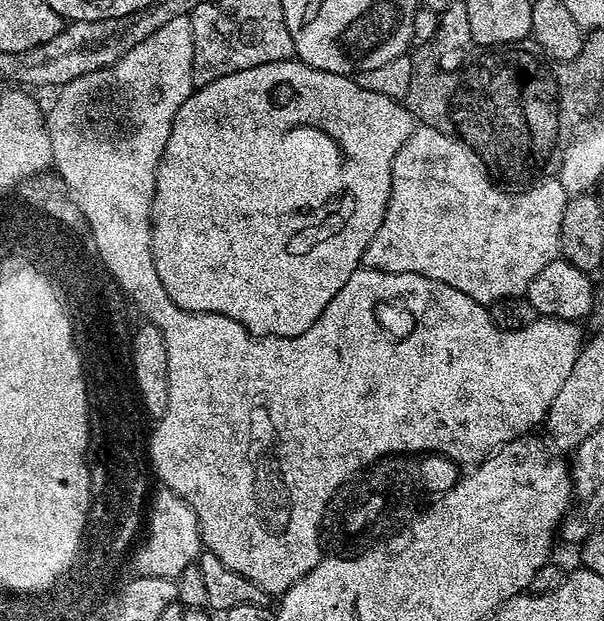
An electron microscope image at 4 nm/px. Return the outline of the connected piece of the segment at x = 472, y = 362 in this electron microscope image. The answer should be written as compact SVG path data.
M182 16L175 18L174 21L167 22L166 25L162 25L160 29L155 30L150 37L139 42L128 53L124 53L112 65L106 65L105 68L100 68L96 72L88 72L84 76L74 77L72 81L55 92L56 100L53 101L52 108L47 108L46 111L46 122L48 132L50 133L50 145L52 146L52 162L54 164L54 171L57 171L61 175L56 174L62 180L62 186L67 191L67 195L76 203L78 209L82 211L82 215L89 223L90 233L93 234L94 243L97 245L99 262L104 263L106 270L112 275L112 279L117 287L120 288L129 300L132 298L133 305L148 318L145 320L151 326L159 329L162 333L162 339L166 341L166 357L168 358L166 369L168 370L168 380L170 381L170 401L166 401L166 413L162 413L155 420L156 428L153 429L152 436L149 434L146 439L146 455L150 460L151 470L152 467L156 470L157 477L164 482L161 484L167 490L173 491L175 495L182 497L182 501L186 501L186 505L190 505L190 509L198 517L200 541L207 551L214 553L214 557L218 557L218 561L222 561L222 565L226 565L226 569L234 569L234 573L240 573L242 577L254 581L254 585L261 587L268 595L279 597L291 589L299 579L306 577L306 573L310 573L310 569L316 567L316 519L320 519L320 507L324 507L324 499L328 499L328 495L332 495L332 487L336 487L336 483L340 483L340 479L344 479L344 475L348 475L348 471L356 471L356 467L360 467L360 463L368 463L368 459L376 459L376 455L384 455L384 451L400 451L400 447L436 447L436 451L452 451L452 455L456 455L456 459L465 459L469 465L483 463L491 455L495 455L499 448L505 447L510 441L535 432L532 430L539 423L541 426L547 420L550 405L554 401L554 397L558 397L558 389L562 389L563 383L566 382L566 377L570 377L570 369L574 369L574 361L578 361L580 348L586 342L586 335L580 332L581 324L579 322L571 319L553 319L551 317L537 317L534 325L526 325L526 329L522 329L521 331L507 331L493 321L492 312L485 304L466 297L466 293L462 293L462 289L454 289L442 281L434 281L430 277L422 277L418 273L386 273L385 271L375 271L374 268L363 265L357 267L354 273L350 273L350 281L346 281L346 285L342 285L342 289L338 289L338 293L334 293L334 301L330 301L330 305L326 305L322 317L318 317L318 321L314 321L314 325L310 325L310 329L306 329L306 333L302 333L298 337L274 337L273 335L261 337L259 335L251 335L238 321L234 321L225 315L202 313L201 311L184 311L178 305L174 305L170 301L168 294L162 289L162 281L158 281L158 269L154 265L154 253L152 252L152 206L154 205L154 197L156 196L156 178L158 177L160 158L164 152L166 141L170 141L170 129L174 125L174 117L178 113L178 109L182 109L182 101L186 101L186 97L190 97L194 90L192 85L193 73L194 33L192 32L192 20L189 16Z

